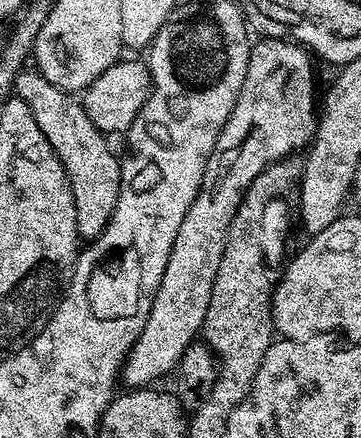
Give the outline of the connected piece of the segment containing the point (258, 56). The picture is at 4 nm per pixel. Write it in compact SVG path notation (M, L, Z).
M262 38L251 45L250 55L248 56L248 72L244 72L244 84L240 84L240 96L236 96L236 104L232 108L232 116L228 116L228 120L224 124L224 128L220 132L212 152L208 156L208 164L204 168L204 180L200 180L200 192L196 192L196 200L192 200L192 208L188 208L188 212L184 212L184 221L180 223L180 232L176 232L176 244L172 244L172 256L168 256L168 268L164 268L164 276L160 280L160 288L152 300L152 312L148 312L148 320L144 324L136 344L128 352L126 363L122 365L120 378L123 383L127 382L125 384L127 387L150 388L157 383L154 382L157 378L162 378L165 374L166 377L173 375L175 368L178 366L180 356L184 356L184 348L188 348L191 342L199 337L202 321L208 312L208 300L212 296L212 284L216 280L216 272L220 268L220 256L224 256L224 244L226 243L228 224L232 224L232 216L236 216L236 208L240 208L240 200L244 196L248 184L252 184L252 180L256 180L256 176L260 176L260 172L264 172L264 168L268 168L273 162L279 162L281 158L297 155L299 152L305 151L310 143L313 142L314 134L318 131L316 104L314 108L314 65L316 65L315 59L306 47L299 46L298 43L291 42L285 38Z

